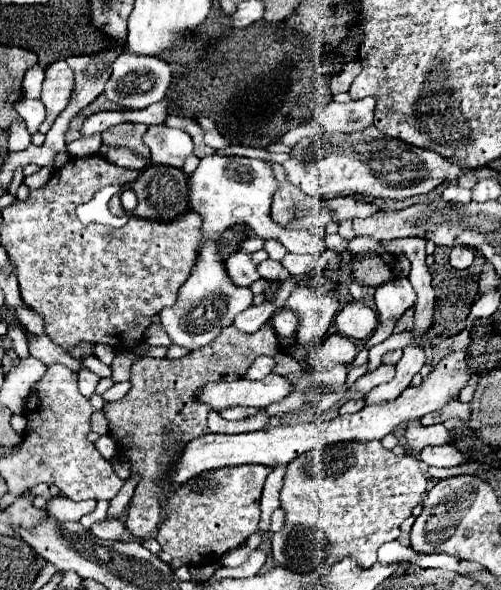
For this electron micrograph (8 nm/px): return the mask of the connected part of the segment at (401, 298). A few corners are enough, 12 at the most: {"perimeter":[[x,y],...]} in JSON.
{"perimeter":[[393,277],[375,289],[381,323],[399,319],[417,295],[407,277]]}

